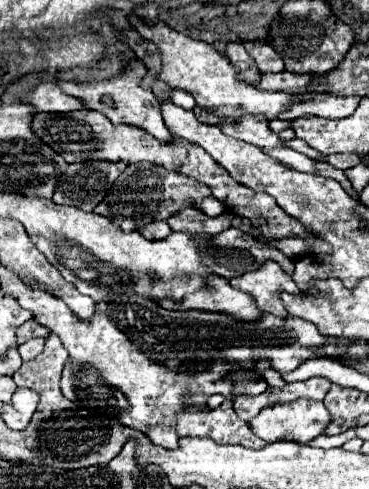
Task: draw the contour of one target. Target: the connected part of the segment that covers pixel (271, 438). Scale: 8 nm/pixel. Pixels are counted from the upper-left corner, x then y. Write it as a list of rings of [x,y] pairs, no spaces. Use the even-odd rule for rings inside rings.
[[[298,398],[294,402],[266,406],[248,424],[252,432],[266,442],[276,442],[282,440],[284,434],[292,434],[294,442],[308,444],[324,432],[328,420],[330,416],[322,402]]]

